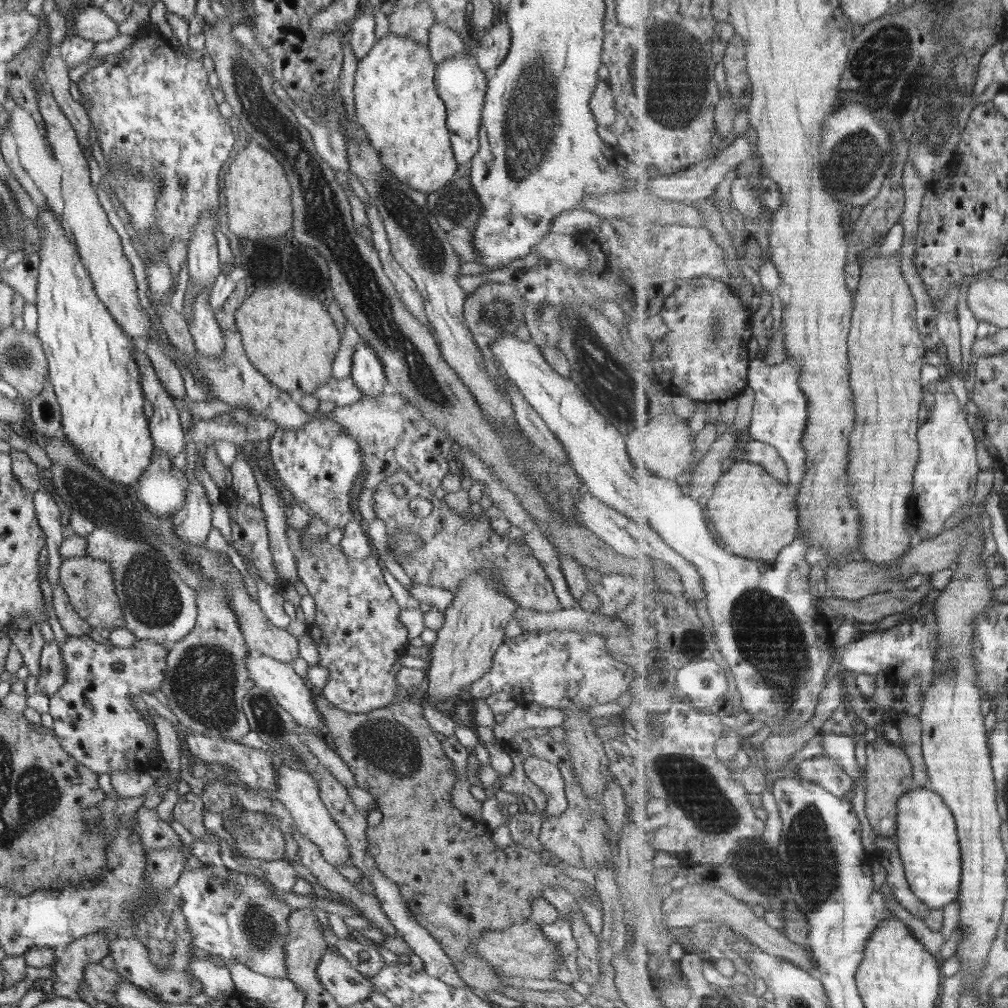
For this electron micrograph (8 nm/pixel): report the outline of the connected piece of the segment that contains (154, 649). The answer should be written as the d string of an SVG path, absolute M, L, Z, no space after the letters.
M67 634L64 642L58 643L58 647L65 663L66 683L62 690L48 698L48 713L52 718L54 735L62 749L97 775L149 767L152 764L152 754L156 752L155 729L152 721L147 723L136 713L130 698L143 692L151 694L160 688L165 676L167 648L149 639L136 638L130 647L116 647L100 644L87 635L74 637Z

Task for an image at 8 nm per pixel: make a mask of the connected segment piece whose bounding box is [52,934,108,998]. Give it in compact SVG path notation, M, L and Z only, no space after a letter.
M87 934L65 945L57 956L53 969L53 990L57 997L73 998L87 963L99 963L108 954L107 940L99 934Z

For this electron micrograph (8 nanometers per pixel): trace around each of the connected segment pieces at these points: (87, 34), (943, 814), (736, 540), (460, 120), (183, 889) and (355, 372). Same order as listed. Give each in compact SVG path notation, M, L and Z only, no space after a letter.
M91 5L74 8L71 11L71 20L69 25L74 30L75 36L92 40L94 43L105 42L118 35L118 23Z
M929 786L909 791L899 799L899 819L897 839L900 847L900 854L906 867L906 877L918 896L919 900L932 908L942 909L944 906L959 900L962 891L963 874L963 852L958 834L958 825L951 808L945 803L939 792L935 792Z
M737 460L724 474L715 488L717 492L711 494L711 500L706 504L708 514L717 526L715 529L719 530L729 552L772 564L780 552L800 536L799 491L771 476L765 466L750 461Z
M474 50L456 54L436 64L434 83L445 108L445 126L449 133L450 147L457 164L469 162L478 147L477 131L481 122L481 107L486 91L485 73L478 67Z
M183 870L176 880L175 891L182 900L181 914L189 927L189 935L195 947L219 956L223 962L239 962L249 970L269 978L287 979L282 946L290 935L286 918L292 909L278 898L277 889L268 880L255 880L251 875L230 870L227 870L227 877L224 880L218 880L211 875L202 875L200 870Z
M361 341L354 347L351 356L349 378L355 384L355 388L361 392L361 399L381 396L385 382L381 362L377 360L375 352Z

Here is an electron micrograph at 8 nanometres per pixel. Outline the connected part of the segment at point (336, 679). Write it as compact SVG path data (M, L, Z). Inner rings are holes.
M326 538L305 544L303 541L292 555L296 575L306 586L307 595L315 601L314 618L307 634L315 644L318 666L327 671L322 695L331 705L350 713L367 713L405 698L404 689L396 681L396 672L402 667L397 660L405 654L406 628L399 620L400 609L383 581L382 566L377 555L372 553L362 561L350 559L339 545L329 544Z

